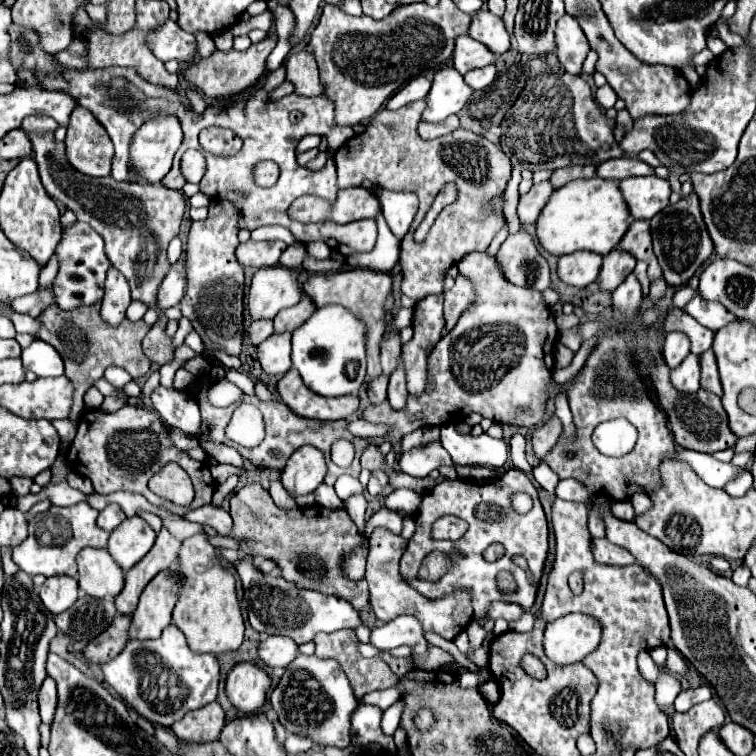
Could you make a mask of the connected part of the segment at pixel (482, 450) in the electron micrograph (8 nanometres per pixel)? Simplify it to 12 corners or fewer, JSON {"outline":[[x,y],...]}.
{"outline":[[442,424],[454,464],[502,468],[504,440]]}

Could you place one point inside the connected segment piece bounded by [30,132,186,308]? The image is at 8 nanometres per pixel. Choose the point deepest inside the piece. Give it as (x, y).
(137, 221)

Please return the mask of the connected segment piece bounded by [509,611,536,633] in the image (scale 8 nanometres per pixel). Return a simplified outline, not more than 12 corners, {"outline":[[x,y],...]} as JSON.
{"outline":[[525,611],[520,620],[509,624],[511,630],[529,632],[535,616]]}

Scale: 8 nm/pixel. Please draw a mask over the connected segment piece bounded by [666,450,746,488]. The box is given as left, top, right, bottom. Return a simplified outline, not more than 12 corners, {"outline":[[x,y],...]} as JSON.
{"outline":[[676,450],[672,460],[688,460],[714,488],[724,488],[746,468],[724,464],[710,454]]}

